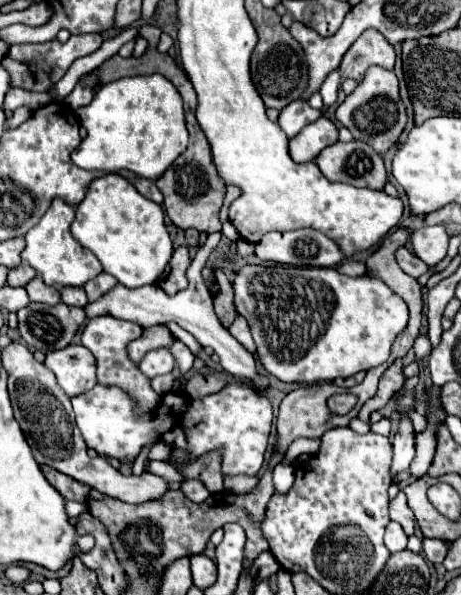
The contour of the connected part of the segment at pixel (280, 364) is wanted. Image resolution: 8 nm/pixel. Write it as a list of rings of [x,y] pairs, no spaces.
[[[244,265],[234,279],[234,305],[252,329],[258,357],[266,371],[288,383],[332,381],[382,365],[390,355],[390,345],[400,331],[400,323],[402,329],[408,323],[406,303],[380,279],[368,275],[346,277],[336,269],[324,267]]]

